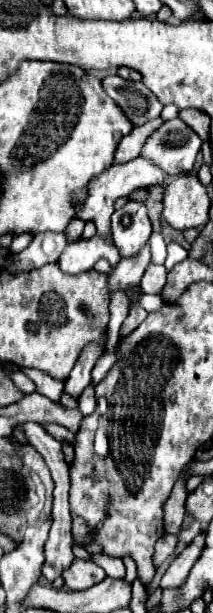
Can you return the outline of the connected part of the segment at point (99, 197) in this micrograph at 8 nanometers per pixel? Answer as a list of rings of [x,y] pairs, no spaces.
[[[138,157],[138,159],[132,159],[128,163],[122,163],[122,165],[110,165],[108,169],[104,169],[104,173],[92,177],[92,181],[88,183],[88,189],[86,189],[86,197],[84,201],[78,201],[76,203],[76,215],[84,221],[94,221],[96,223],[96,229],[98,229],[98,235],[106,235],[110,233],[110,215],[114,213],[114,201],[118,197],[124,197],[124,195],[130,195],[132,191],[136,191],[138,187],[148,187],[148,185],[156,185],[156,183],[162,183],[166,179],[166,175],[156,169],[150,161]]]

